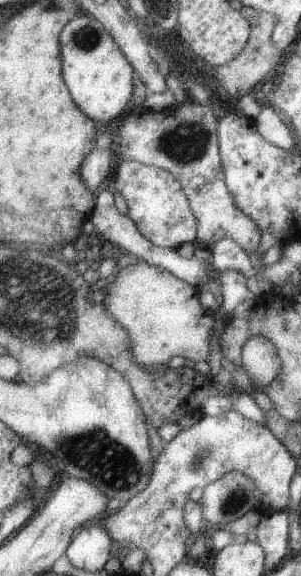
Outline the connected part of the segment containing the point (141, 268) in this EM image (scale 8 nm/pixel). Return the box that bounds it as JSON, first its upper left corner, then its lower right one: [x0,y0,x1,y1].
[103,260,214,367]

